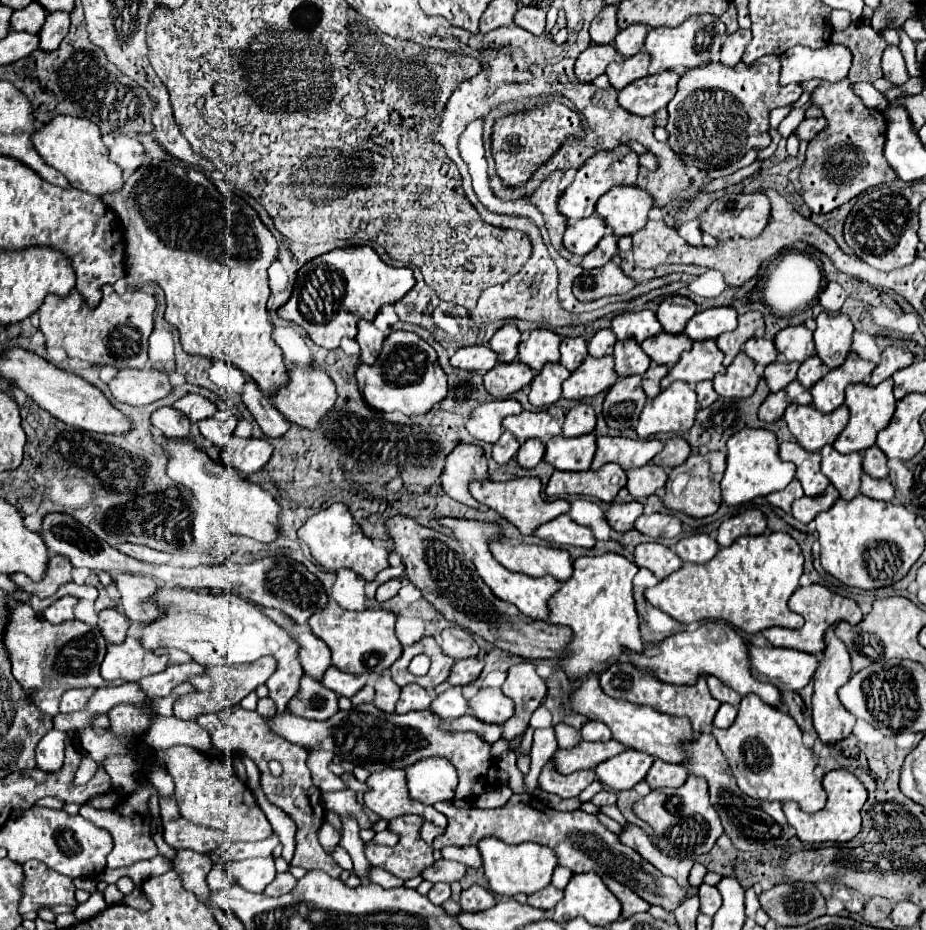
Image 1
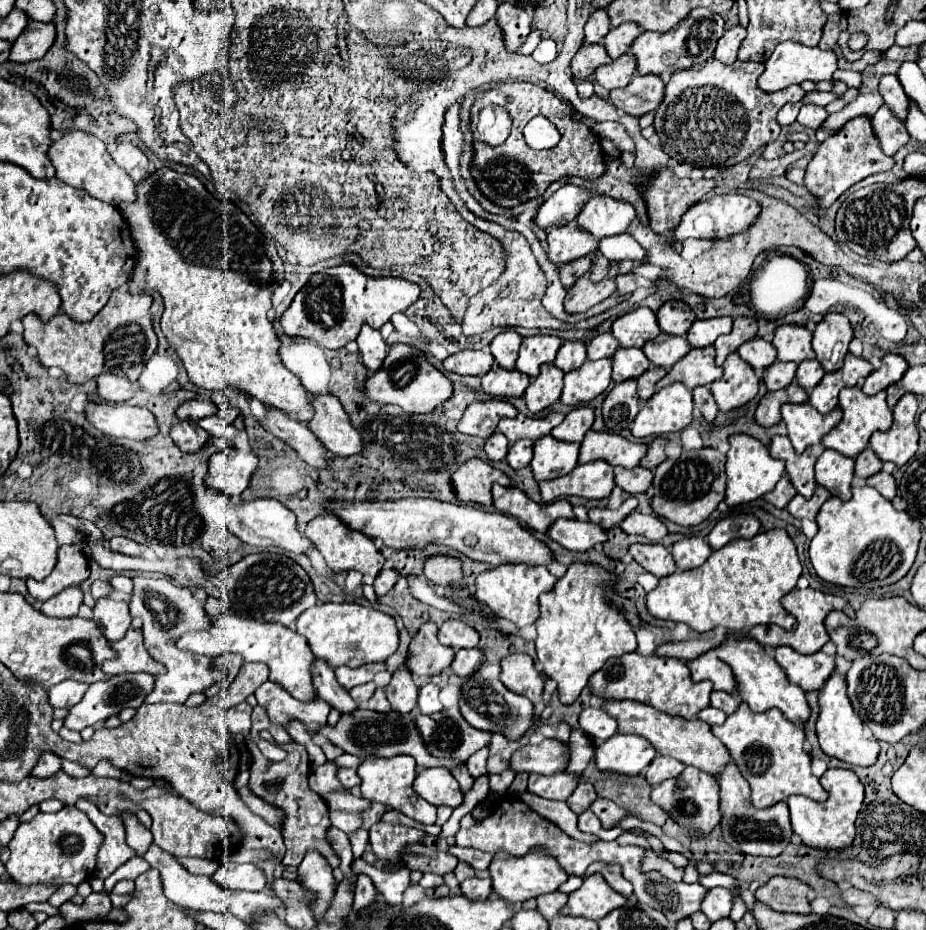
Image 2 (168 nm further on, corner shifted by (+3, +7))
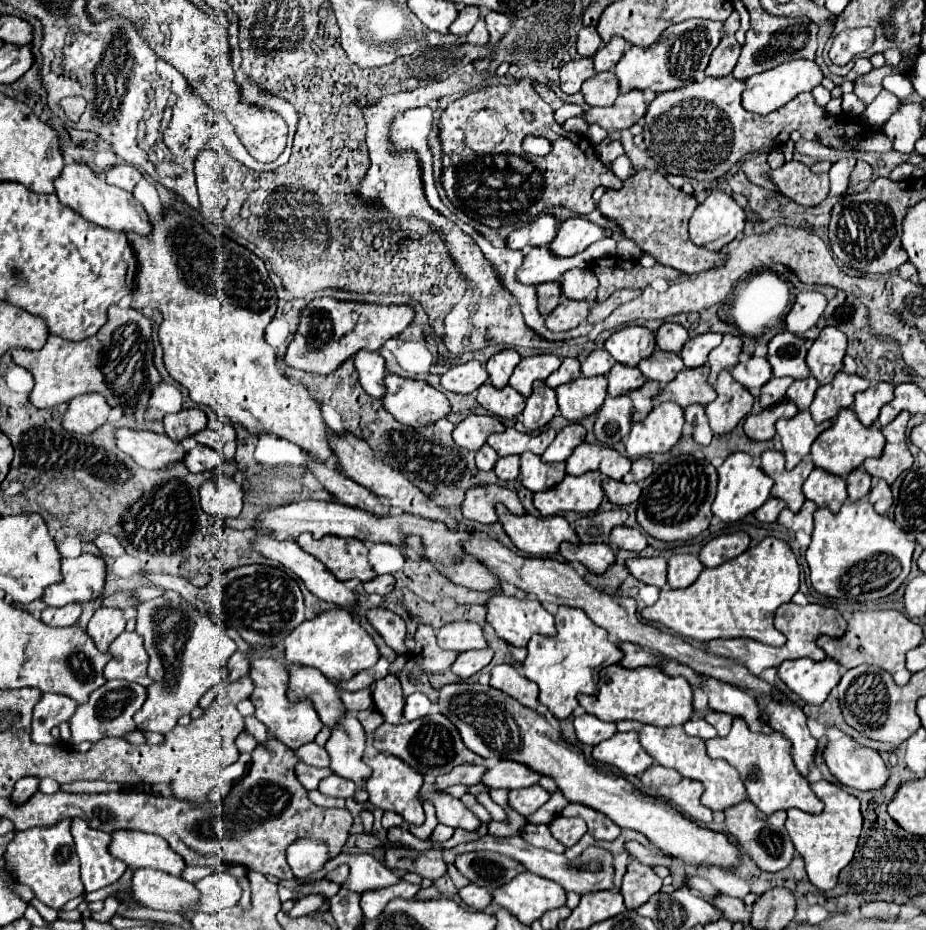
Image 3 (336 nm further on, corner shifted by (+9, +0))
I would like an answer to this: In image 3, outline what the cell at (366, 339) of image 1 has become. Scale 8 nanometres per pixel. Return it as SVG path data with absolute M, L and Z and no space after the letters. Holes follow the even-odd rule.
M359 350L355 354L355 368L359 372L359 382L367 394L373 398L383 396L383 378L385 378L385 360L379 352Z

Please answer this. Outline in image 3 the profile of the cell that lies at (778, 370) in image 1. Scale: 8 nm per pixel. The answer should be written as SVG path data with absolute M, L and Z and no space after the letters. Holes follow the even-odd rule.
M773 376L773 378L761 388L761 398L759 398L761 408L771 408L771 406L775 406L777 402L781 402L781 400L785 398L785 390L787 390L787 386L789 386L791 382L793 382L793 380L789 380L789 378L777 378L777 376Z

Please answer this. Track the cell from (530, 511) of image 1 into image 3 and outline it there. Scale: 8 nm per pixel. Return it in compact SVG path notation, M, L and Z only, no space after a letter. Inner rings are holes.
M497 504L497 518L513 544L527 554L553 554L561 542L577 544L579 536L563 516L535 518L531 514L515 516L503 504Z

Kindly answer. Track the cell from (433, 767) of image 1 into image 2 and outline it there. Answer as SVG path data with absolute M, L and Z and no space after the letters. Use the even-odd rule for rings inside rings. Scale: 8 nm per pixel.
M431 767L417 775L413 789L431 805L447 805L451 809L463 803L459 783L445 767Z

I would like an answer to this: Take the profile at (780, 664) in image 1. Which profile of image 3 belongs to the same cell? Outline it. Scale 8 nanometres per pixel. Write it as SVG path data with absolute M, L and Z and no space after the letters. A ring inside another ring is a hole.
M809 658L785 660L777 672L787 688L791 688L807 704L823 704L843 676L841 666L831 658L821 662L813 662Z

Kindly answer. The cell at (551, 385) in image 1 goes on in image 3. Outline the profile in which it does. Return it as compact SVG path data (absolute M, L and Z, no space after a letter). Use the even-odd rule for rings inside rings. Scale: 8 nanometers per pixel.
M543 380L533 382L533 394L525 402L525 410L521 412L521 422L523 426L533 432L543 428L545 424L551 422L553 414L557 412L557 396L555 390L549 388Z

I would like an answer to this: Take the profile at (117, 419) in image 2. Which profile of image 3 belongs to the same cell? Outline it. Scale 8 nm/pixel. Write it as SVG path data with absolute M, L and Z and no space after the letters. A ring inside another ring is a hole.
M123 426L115 430L115 440L119 450L129 454L137 464L145 468L167 468L185 456L185 450L179 448L169 436L155 434L151 430L135 430Z

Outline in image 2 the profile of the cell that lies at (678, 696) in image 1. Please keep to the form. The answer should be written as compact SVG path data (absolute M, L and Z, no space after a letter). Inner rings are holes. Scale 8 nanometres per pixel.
M639 653L621 655L617 659L607 661L597 673L589 677L589 685L593 695L601 699L631 699L645 705L651 705L667 715L683 715L685 719L695 719L697 713L705 707L709 707L709 695L711 695L711 681L695 683L691 681L691 673L685 661L681 659L667 659L667 657L643 657Z

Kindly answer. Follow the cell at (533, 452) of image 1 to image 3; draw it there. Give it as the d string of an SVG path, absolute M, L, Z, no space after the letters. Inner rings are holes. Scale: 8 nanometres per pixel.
M505 456L505 458L499 458L493 470L495 470L495 474L501 480L515 480L517 474L519 474L519 460L521 460L521 456Z

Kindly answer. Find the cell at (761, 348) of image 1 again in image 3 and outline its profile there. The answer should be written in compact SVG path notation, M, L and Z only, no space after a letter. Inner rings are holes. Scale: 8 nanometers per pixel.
M751 356L745 364L739 362L731 370L731 376L745 388L761 388L773 376L773 372L765 356Z

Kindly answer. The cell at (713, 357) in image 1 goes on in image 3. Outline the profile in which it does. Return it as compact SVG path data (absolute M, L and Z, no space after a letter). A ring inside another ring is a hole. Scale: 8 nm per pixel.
M699 366L699 368L683 368L677 378L673 378L655 398L653 404L661 404L667 400L677 402L679 406L689 406L689 404L709 404L715 398L715 388L707 382L709 376L709 366Z

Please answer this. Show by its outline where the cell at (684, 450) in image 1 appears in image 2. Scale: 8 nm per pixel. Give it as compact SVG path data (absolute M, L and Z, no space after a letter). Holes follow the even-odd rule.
M653 439L651 443L649 443L649 449L647 449L647 453L645 453L645 457L639 461L639 467L645 467L645 469L655 469L659 463L663 463L665 461L665 439Z

